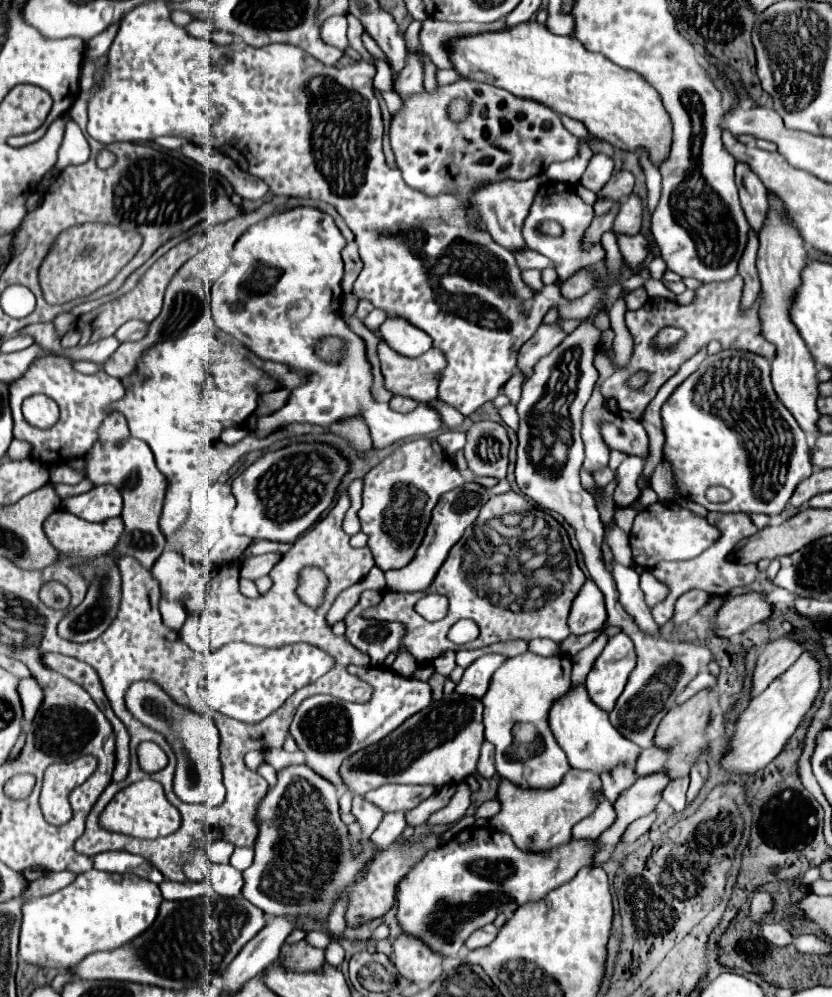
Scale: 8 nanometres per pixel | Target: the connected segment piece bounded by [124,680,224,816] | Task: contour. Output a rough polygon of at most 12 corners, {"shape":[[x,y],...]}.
{"shape":[[128,686],[126,708],[176,754],[174,794],[212,810],[224,802],[214,720],[160,686]]}

